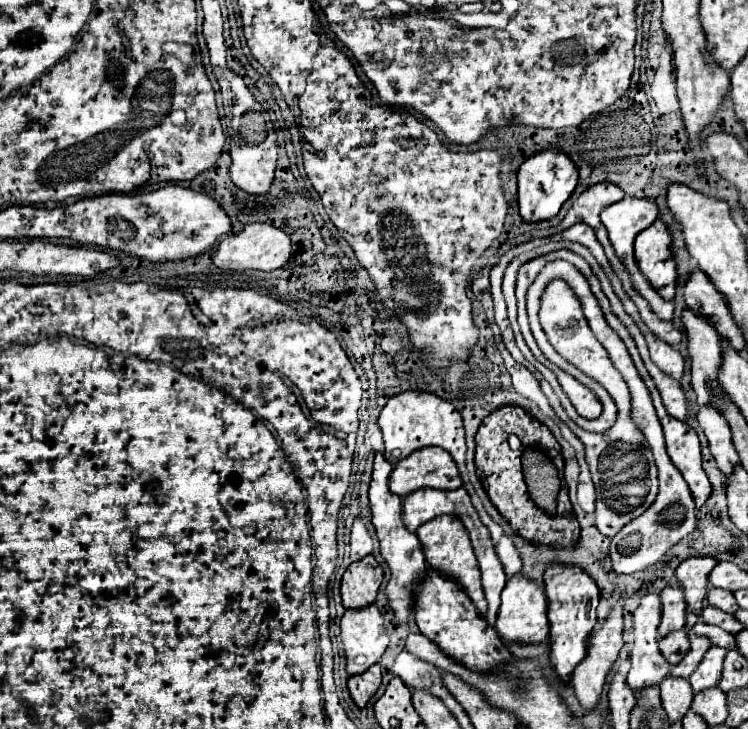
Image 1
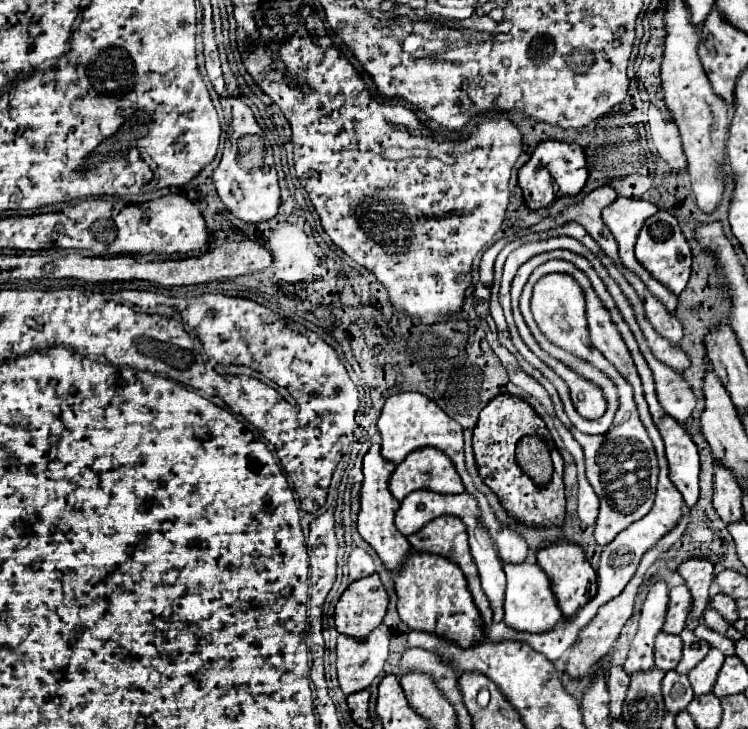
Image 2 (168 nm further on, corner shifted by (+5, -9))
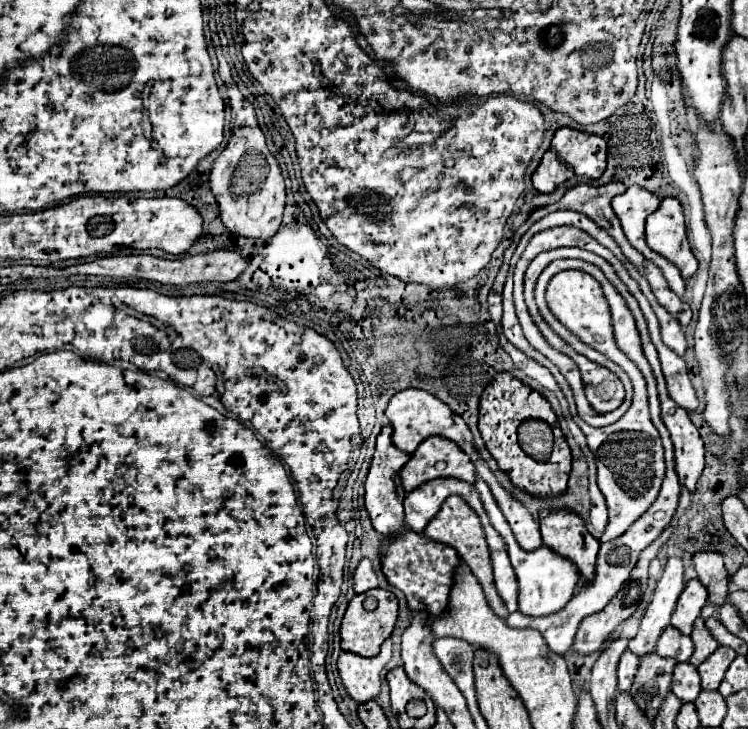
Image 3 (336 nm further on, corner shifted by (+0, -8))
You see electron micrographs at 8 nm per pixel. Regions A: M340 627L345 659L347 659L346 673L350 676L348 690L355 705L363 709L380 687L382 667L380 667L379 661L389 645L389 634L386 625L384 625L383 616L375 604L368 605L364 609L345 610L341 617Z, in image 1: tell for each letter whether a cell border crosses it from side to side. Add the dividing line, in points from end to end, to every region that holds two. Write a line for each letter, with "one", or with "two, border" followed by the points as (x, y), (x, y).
A: two, border (378, 664), (375, 663), (363, 672), (350, 676)

